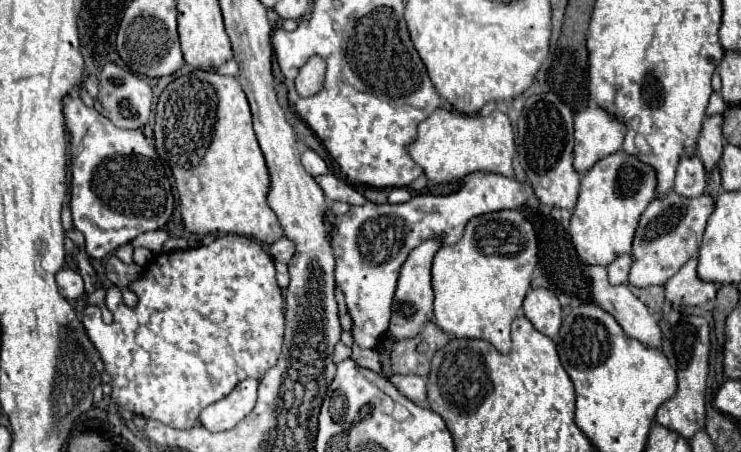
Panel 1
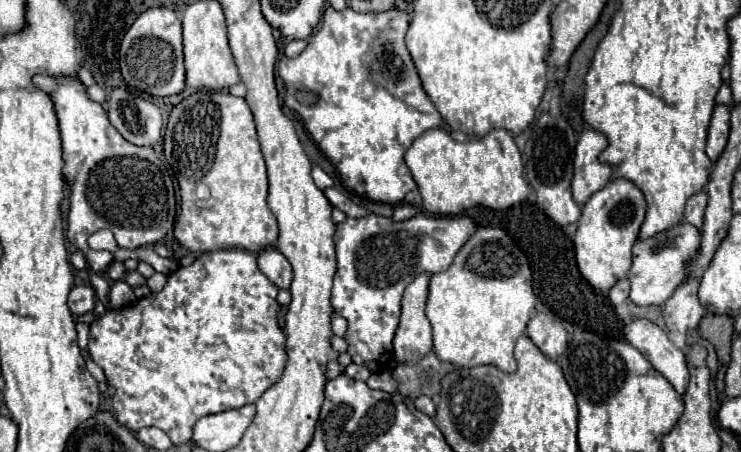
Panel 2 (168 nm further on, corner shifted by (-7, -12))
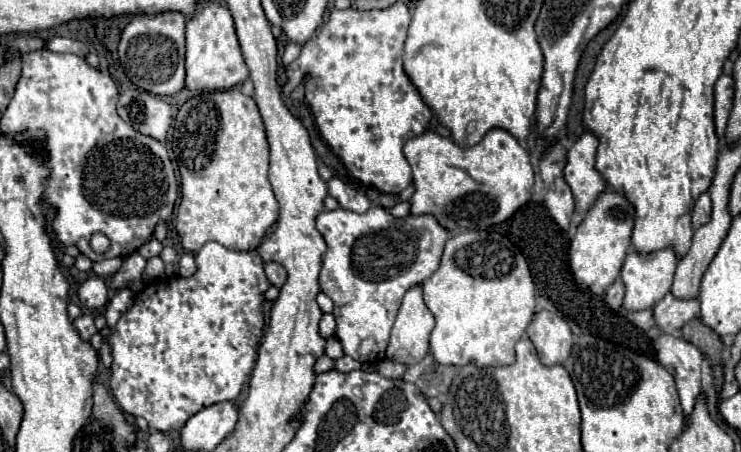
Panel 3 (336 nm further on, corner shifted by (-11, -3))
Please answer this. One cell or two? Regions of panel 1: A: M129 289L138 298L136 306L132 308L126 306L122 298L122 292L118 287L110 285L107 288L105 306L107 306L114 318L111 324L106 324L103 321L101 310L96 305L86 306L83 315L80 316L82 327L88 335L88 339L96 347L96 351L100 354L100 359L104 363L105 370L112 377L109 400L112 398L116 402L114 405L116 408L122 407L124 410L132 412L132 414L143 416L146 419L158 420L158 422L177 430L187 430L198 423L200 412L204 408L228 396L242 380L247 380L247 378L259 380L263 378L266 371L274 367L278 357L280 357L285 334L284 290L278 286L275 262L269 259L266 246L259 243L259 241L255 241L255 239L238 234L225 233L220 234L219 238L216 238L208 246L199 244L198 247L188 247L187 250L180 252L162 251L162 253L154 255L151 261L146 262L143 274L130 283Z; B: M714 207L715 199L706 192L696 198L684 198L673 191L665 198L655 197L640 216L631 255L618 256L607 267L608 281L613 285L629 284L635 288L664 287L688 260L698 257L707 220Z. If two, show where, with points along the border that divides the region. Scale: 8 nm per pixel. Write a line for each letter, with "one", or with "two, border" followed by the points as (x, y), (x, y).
A: one
B: two, border (631, 255), (627, 277), (628, 283)

